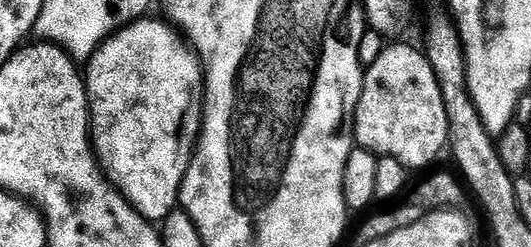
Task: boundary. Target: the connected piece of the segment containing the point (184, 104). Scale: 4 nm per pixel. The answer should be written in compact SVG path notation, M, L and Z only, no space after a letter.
M139 18L119 28L110 39L101 44L85 65L84 79L86 81L86 97L90 103L90 138L94 145L94 154L98 158L98 165L102 168L106 179L117 188L118 193L143 218L151 222L161 222L166 219L169 212L173 212L179 207L178 195L182 189L182 180L186 176L191 158L194 157L194 150L198 147L198 137L202 134L204 100L200 95L200 89L204 84L204 69L201 60L198 59L198 53L165 19L162 19L163 21L150 19Z

